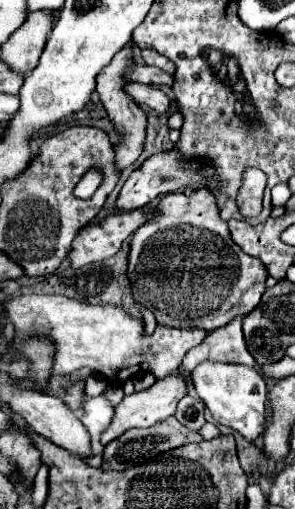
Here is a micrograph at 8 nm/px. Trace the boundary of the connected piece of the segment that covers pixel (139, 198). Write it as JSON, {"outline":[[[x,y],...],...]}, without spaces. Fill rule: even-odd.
{"outline":[[[167,151],[167,153],[159,153],[149,157],[139,169],[135,169],[129,179],[125,181],[115,207],[119,211],[133,211],[139,207],[145,207],[147,203],[151,203],[153,199],[157,199],[159,195],[165,193],[175,193],[175,191],[185,191],[187,187],[199,189],[205,187],[203,185],[203,171],[199,171],[199,167],[195,167],[195,163],[183,163],[183,159],[179,159],[179,153],[175,151]]]}

